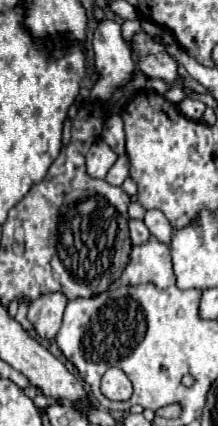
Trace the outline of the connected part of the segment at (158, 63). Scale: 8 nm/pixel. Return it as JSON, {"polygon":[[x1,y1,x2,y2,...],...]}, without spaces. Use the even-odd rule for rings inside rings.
{"polygon":[[138,32,130,38,130,44,132,44,134,54,138,56,138,70,146,78,178,82,178,88,188,92,186,94,188,100,198,100,198,94,184,84,184,78,178,72,178,60,172,54,168,54,168,50,162,42,158,42,154,36,150,36,146,32]]}

